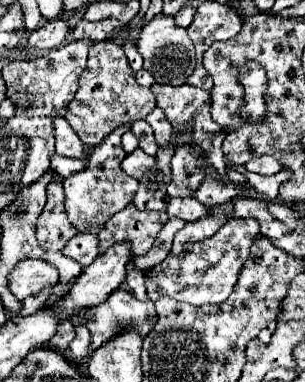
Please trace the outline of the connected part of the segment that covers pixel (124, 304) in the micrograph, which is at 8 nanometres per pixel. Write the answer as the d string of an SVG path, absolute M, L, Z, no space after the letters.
M115 289L107 303L91 309L91 317L87 319L87 329L91 331L91 351L95 351L99 343L111 339L119 327L129 323L133 323L139 335L145 337L155 325L155 305L151 301L139 301L127 289Z

